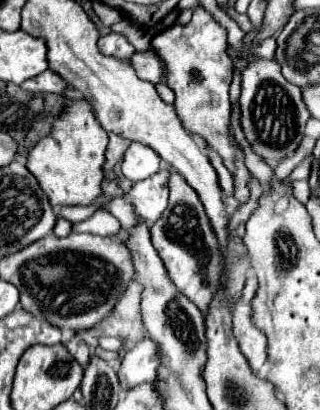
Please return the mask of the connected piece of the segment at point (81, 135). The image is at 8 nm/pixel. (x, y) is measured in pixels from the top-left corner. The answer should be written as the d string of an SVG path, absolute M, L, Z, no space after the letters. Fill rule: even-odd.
M70 99L68 109L64 109L64 117L56 121L56 129L48 137L44 137L28 155L28 171L38 179L52 207L58 205L92 205L102 193L100 183L104 179L104 151L108 145L108 133L100 129L96 117L92 117L92 109L88 109L88 101Z

